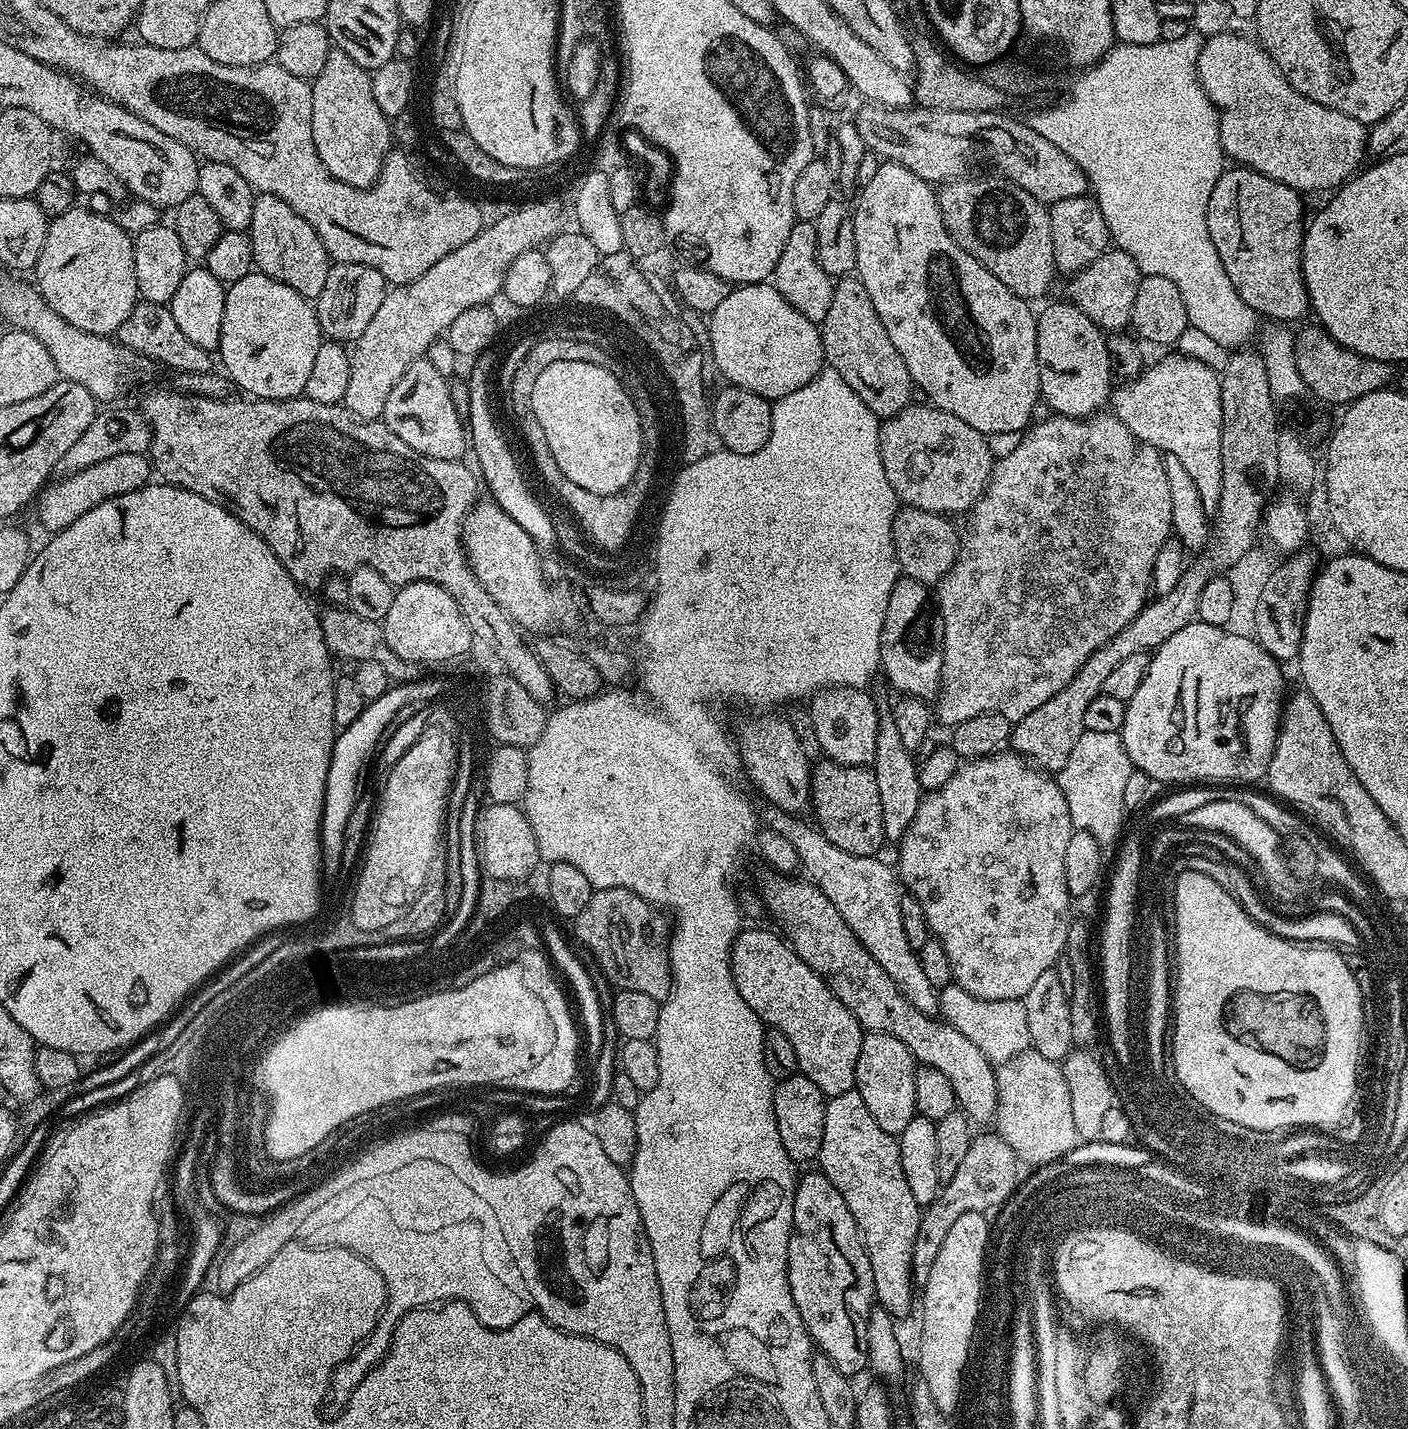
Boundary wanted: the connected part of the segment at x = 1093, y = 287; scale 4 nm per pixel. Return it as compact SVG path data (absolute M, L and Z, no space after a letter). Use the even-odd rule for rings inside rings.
M1107 250L1088 268L1075 273L1068 280L1067 299L1086 314L1105 333L1111 334L1127 329L1132 323L1134 297L1142 277L1134 258L1119 250Z

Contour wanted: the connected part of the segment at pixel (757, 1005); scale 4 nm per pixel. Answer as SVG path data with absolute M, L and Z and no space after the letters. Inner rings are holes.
M745 927L732 945L732 977L734 986L738 986L738 994L742 994L742 1002L746 1002L746 1006L750 1006L750 1010L754 1010L754 1014L758 1014L758 1018L768 1028L782 1030L782 1034L790 1038L790 1046L794 1046L794 1054L798 1054L799 1075L810 1078L810 1082L814 1082L814 1086L818 1086L825 1097L831 1098L853 1091L856 1086L858 1054L866 1035L864 1029L854 1014L850 1014L850 1010L838 1002L823 978L814 974L814 970L810 970L810 966L798 958L787 939L773 932L767 932L764 928Z

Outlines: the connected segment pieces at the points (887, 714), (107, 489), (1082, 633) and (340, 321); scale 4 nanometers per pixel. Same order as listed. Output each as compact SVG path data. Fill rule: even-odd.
M884 710L880 713L878 750L874 750L874 762L870 767L878 782L878 799L882 802L884 839L898 842L906 834L910 822L914 822L914 814L918 814L922 789L917 757L906 746L902 746L902 738L894 726L891 711Z
M119 454L114 458L103 459L94 466L89 466L84 470L78 470L68 477L53 479L39 493L35 501L36 516L49 528L49 533L61 532L70 522L82 518L86 510L94 510L102 502L110 498L118 498L122 494L130 494L134 490L144 487L150 480L150 460L147 455Z
M1048 414L1041 424L1035 424L1021 435L1013 453L993 463L987 490L967 513L968 533L963 533L954 566L938 585L938 615L944 628L944 653L940 690L934 697L934 716L939 723L941 720L947 726L961 724L966 722L966 718L987 712L997 712L1015 722L1038 710L1042 702L1050 702L1050 698L1054 698L1058 690L1071 682L1100 646L1110 642L1118 630L1130 626L1130 622L1134 622L1136 615L1143 610L1150 599L1154 558L1158 558L1158 550L1162 550L1164 543L1170 539L1170 490L1166 486L1164 456L1157 448L1142 442L1142 438L1134 438L1134 434L1122 426L1118 417L1111 414L1093 414L1083 418Z
M333 263L330 274L326 274L326 286L314 301L320 331L329 341L354 342L370 326L382 298L389 290L389 283L378 270L361 264Z

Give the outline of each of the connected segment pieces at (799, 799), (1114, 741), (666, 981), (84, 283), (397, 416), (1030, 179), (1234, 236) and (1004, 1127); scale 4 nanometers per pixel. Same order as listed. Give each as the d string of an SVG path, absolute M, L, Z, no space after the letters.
M756 716L744 724L738 740L738 756L744 763L748 780L768 799L774 808L793 814L807 813L812 799L810 763L804 753L804 744L788 720L780 716Z
M1085 731L1080 735L1066 766L1062 766L1062 770L1058 773L1058 783L1066 798L1066 806L1070 809L1070 822L1075 831L1090 834L1102 846L1112 843L1115 845L1121 839L1122 833L1125 831L1124 819L1126 819L1122 797L1126 781L1130 779L1133 770L1132 759L1126 754L1126 746L1122 742L1119 732L1094 734Z
M625 888L593 891L590 902L574 920L576 936L588 947L601 968L603 979L611 980L613 989L642 990L650 998L665 1001L672 993L672 969L668 967L669 921L664 921L651 904Z
M73 206L70 210L66 210L66 214L51 217L46 242L42 246L42 254L38 254L38 262L34 269L34 275L36 275L34 284L35 287L40 289L40 297L50 306L50 310L54 310L54 314L66 318L66 322L70 322L70 326L78 326L78 330L86 330L86 334L111 337L118 330L118 326L122 326L122 322L126 322L130 310L134 310L134 306L138 303L140 291L134 274L134 240L130 233L122 230L122 226L116 224L111 215L103 216L100 212L91 212L88 208L80 207Z
M427 358L415 360L390 390L382 422L418 454L460 460L464 448L466 452L466 424L458 410L454 410L454 398L450 398L448 385L446 377L438 374Z
M871 102L863 105L865 108L854 117L858 134L862 134L862 142L869 153L880 157L881 161L901 164L910 169L918 178L929 182L947 182L963 177L972 159L985 160L993 164L995 171L1002 174L1003 179L1022 186L1026 194L1038 198L1045 206L1051 206L1059 200L1078 198L1089 191L1088 175L1054 142L1046 142L1042 134L1038 134L1023 119L1011 120L998 112L963 112L962 110L938 110L937 108L883 108L880 104Z
M1232 166L1225 170L1214 186L1214 194L1210 194L1206 222L1210 242L1214 242L1214 250L1218 250L1222 266L1226 266L1226 278L1230 278L1234 290L1238 290L1238 298L1255 310L1257 317L1269 316L1272 322L1300 320L1310 312L1300 261L1306 227L1304 204L1300 200L1303 200L1301 193L1295 188L1274 182L1274 178L1266 178L1266 174L1258 174L1253 168L1243 166Z
M1031 1050L1023 1052L996 1068L996 1081L1000 1091L1000 1105L996 1108L995 1131L1014 1150L1021 1165L1045 1166L1063 1161L1078 1145L1074 1130L1074 1114L1070 1111L1070 1090L1066 1090L1063 1067L1050 1058Z

